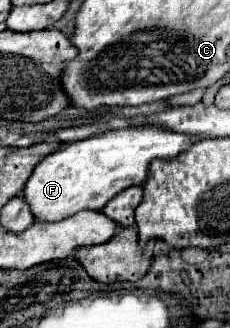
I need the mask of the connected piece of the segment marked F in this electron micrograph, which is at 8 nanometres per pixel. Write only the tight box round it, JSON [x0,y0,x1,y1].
[23,126,203,222]

